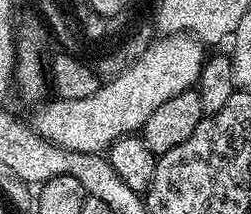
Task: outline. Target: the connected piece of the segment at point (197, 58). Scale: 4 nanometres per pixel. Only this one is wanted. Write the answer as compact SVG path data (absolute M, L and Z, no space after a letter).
M163 34L158 38L151 41L148 49L124 73L105 80L92 97L54 97L35 106L34 116L28 119L34 132L50 143L78 153L102 153L122 135L141 132L157 107L197 84L202 64L208 58L207 52L202 52L203 44L193 35Z

